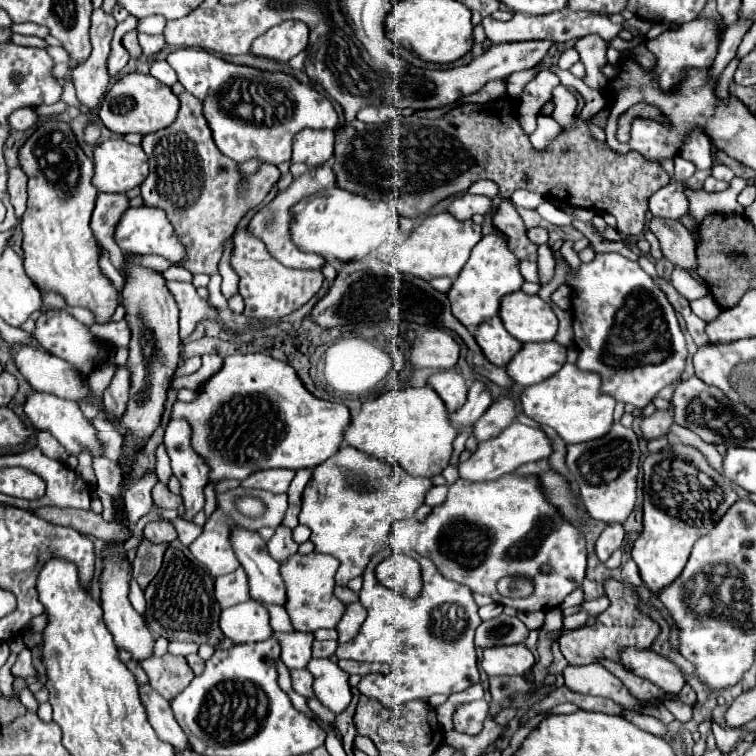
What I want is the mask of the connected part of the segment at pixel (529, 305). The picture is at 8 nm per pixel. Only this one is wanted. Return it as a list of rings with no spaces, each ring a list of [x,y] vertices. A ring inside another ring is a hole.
[[[522,290],[502,298],[500,318],[508,332],[520,342],[554,340],[558,332],[558,318],[552,306],[540,296],[528,296]]]

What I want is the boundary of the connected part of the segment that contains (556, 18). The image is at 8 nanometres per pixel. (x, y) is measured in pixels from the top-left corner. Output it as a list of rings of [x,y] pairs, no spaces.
[[[568,6],[558,10],[558,12],[550,12],[546,16],[526,16],[526,14],[514,14],[514,18],[510,22],[500,22],[494,20],[490,16],[482,18],[482,26],[484,32],[488,36],[490,42],[500,44],[500,42],[520,42],[520,40],[552,40],[552,42],[568,42],[568,40],[576,40],[582,38],[586,34],[598,34],[602,36],[606,42],[610,42],[612,38],[618,36],[618,32],[622,30],[620,24],[614,24],[608,16],[602,14],[594,14],[594,12],[576,12],[570,10]]]

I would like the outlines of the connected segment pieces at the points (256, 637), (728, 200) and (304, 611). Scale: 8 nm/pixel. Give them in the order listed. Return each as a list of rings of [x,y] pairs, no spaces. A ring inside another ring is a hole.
[[[248,600],[248,602],[222,610],[220,628],[234,644],[260,642],[272,636],[272,628],[268,620],[270,616],[266,608]]]
[[[734,178],[730,182],[730,188],[724,192],[702,192],[702,190],[684,190],[690,208],[688,214],[694,218],[696,222],[696,230],[692,234],[696,246],[700,244],[700,236],[698,236],[698,228],[702,224],[702,220],[714,212],[744,212],[744,208],[736,202],[736,196],[740,194],[740,190],[746,186],[746,180],[742,178]]]
[[[312,552],[308,556],[294,554],[290,560],[284,560],[280,566],[280,574],[286,586],[286,612],[294,630],[300,632],[316,632],[318,628],[336,628],[338,620],[344,614],[344,604],[332,594],[334,590],[334,574],[338,570],[338,560],[330,554]]]

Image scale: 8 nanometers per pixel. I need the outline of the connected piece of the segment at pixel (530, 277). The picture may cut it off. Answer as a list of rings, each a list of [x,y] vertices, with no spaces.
[[[522,260],[522,262],[520,262],[520,272],[522,272],[522,276],[524,276],[526,282],[536,282],[536,284],[540,284],[540,276],[538,276],[538,266],[536,266],[536,262]]]

